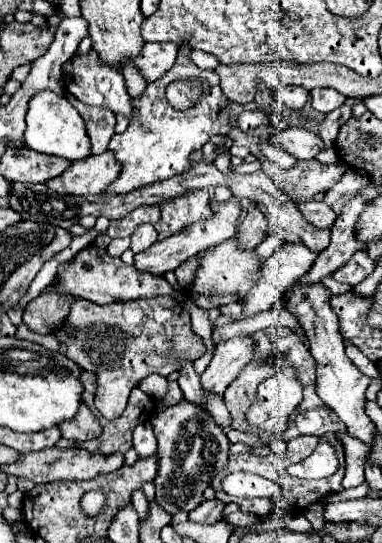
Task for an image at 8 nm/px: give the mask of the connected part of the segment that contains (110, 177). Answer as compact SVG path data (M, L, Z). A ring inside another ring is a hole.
M106 151L100 155L90 155L84 161L72 163L62 175L50 179L46 185L54 193L64 195L94 195L102 193L120 173L120 165L114 159L114 153Z

